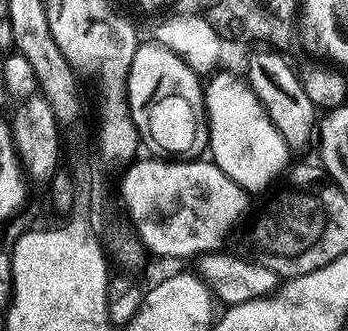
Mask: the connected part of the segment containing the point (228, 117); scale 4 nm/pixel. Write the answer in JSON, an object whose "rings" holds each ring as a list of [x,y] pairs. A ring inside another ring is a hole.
{"rings":[[[233,73],[215,74],[205,89],[205,109],[209,112],[209,149],[213,152],[212,164],[219,166],[242,189],[255,195],[280,175],[281,168],[285,169],[290,164],[291,151],[283,135],[279,135],[275,123],[271,123],[267,111],[244,76],[236,77]]]}

